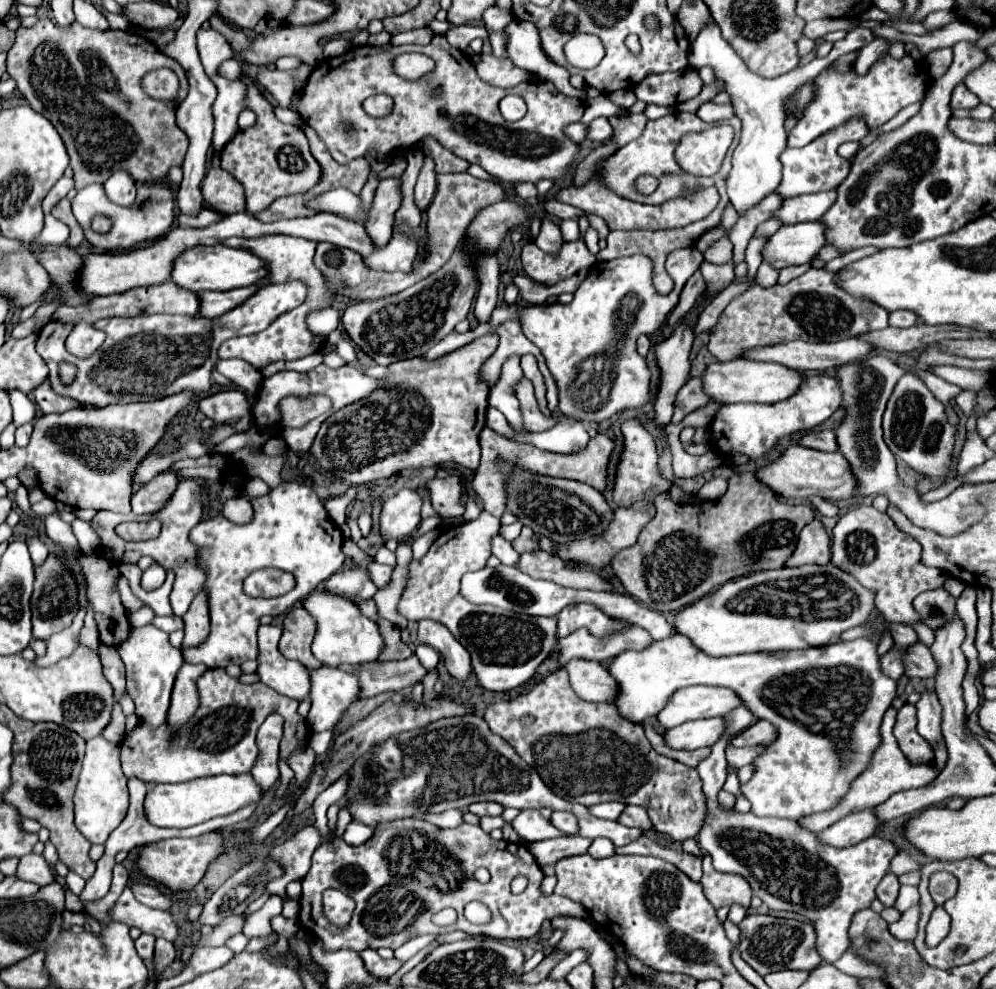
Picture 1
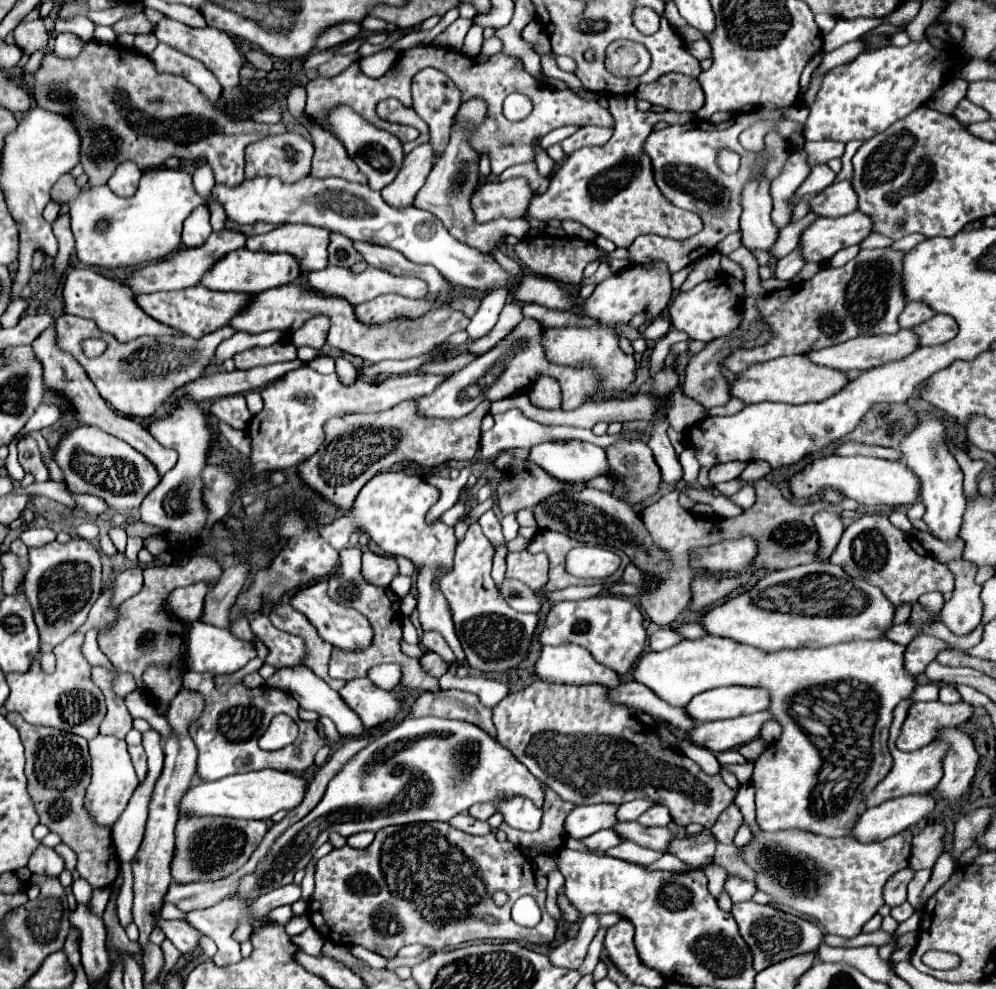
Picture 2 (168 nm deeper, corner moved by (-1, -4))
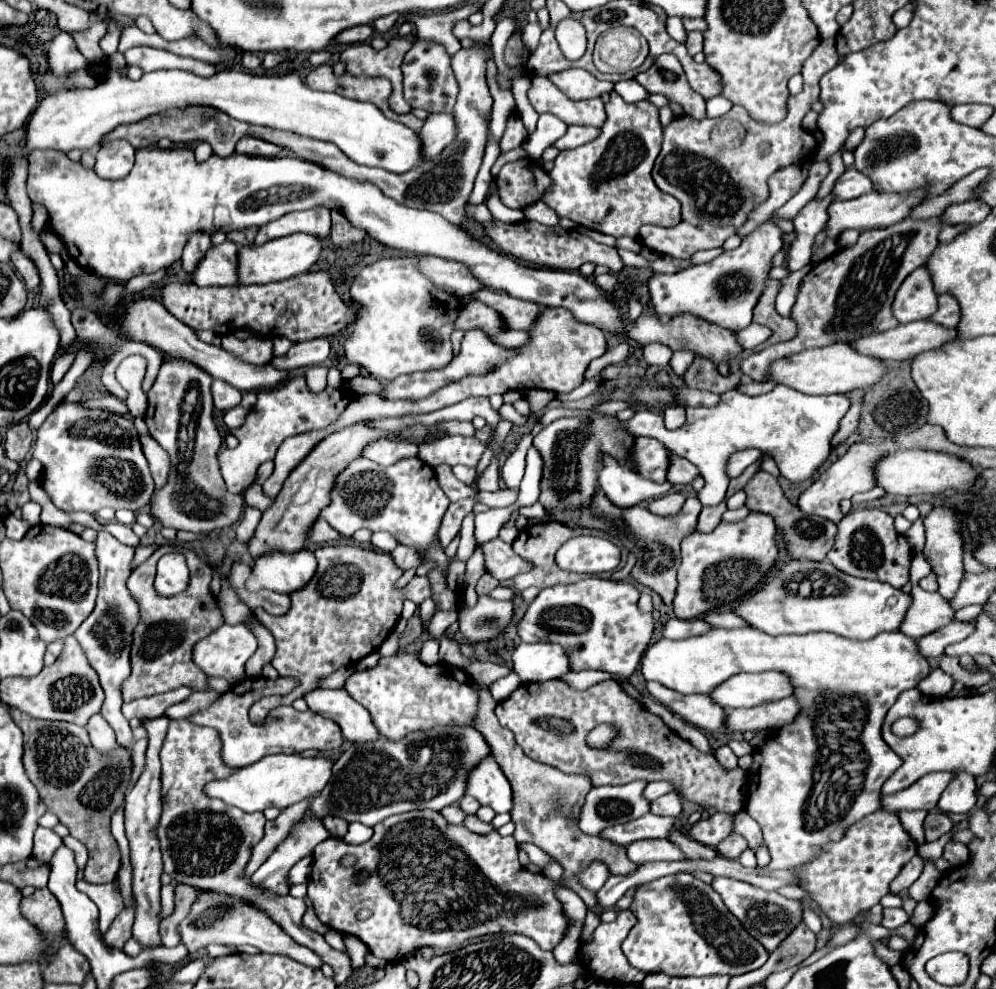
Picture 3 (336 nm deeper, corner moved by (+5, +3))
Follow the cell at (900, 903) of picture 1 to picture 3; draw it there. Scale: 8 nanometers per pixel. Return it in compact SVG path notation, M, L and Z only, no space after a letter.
M885 908L883 910L883 926L885 928L897 928L909 920L907 912L903 908Z

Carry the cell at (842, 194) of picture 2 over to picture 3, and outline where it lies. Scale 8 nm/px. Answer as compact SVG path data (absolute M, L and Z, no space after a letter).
M847 168L841 178L835 182L831 194L839 200L851 200L851 198L859 198L863 194L871 192L871 180L857 172L855 168Z

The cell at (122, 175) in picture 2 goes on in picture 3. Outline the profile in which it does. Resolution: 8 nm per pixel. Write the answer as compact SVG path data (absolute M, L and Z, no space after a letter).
M127 140L107 142L99 148L93 170L107 180L121 180L131 172L136 151L137 149L133 148Z

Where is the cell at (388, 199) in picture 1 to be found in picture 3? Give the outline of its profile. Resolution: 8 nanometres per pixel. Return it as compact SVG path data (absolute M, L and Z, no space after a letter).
M429 114L419 140L423 140L423 162L433 160L455 138L455 120L451 114Z

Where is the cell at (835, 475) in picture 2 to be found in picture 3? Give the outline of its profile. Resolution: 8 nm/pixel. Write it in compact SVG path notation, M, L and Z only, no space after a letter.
M895 450L883 456L875 466L875 486L883 488L893 496L933 496L947 488L965 490L973 484L979 470L975 470L969 462L941 452L921 452L921 450Z

